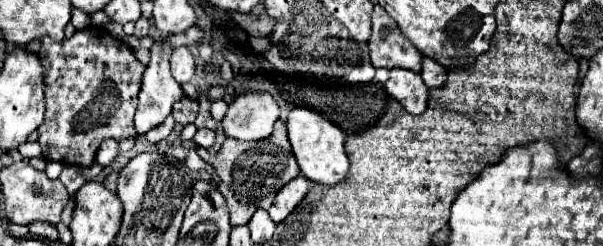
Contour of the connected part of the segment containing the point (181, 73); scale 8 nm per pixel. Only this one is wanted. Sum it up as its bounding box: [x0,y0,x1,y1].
[171,46,195,84]

